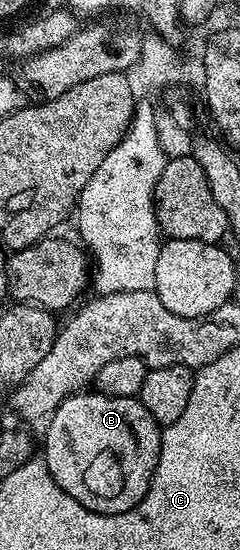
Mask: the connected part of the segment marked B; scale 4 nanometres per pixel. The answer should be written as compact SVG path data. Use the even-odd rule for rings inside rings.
M83 389L66 400L49 416L46 427L46 452L44 458L48 473L80 505L102 515L119 515L130 511L142 500L150 488L150 478L160 457L162 432L160 424L144 409L141 398L112 397L94 389Z

